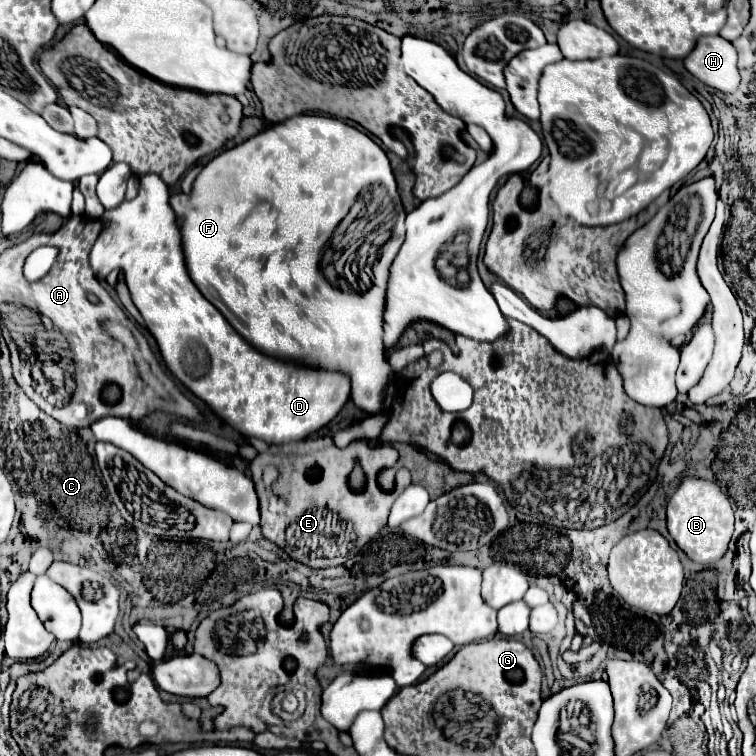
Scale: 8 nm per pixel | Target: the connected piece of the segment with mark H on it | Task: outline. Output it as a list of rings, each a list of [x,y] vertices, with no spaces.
[[[703,36],[693,52],[685,58],[685,68],[703,84],[725,94],[739,88],[737,52],[721,36]]]

